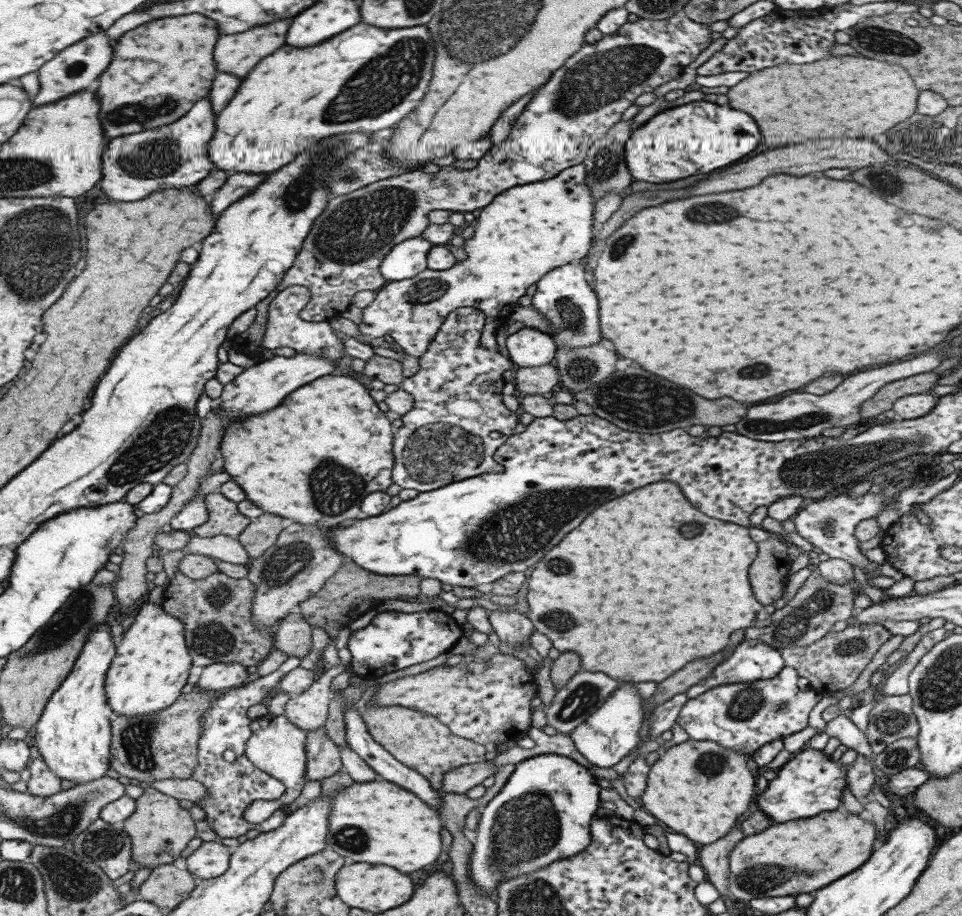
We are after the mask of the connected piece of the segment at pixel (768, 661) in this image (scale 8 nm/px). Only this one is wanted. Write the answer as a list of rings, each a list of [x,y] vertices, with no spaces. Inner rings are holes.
[[[757,640],[741,642],[733,654],[719,666],[715,666],[697,684],[686,690],[688,700],[702,692],[729,683],[751,682],[767,679],[777,674],[784,667],[779,650]]]

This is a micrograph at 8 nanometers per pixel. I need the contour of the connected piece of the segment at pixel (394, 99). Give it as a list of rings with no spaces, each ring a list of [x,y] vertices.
[[[355,24],[339,36],[333,36],[333,40],[329,38],[313,48],[281,46],[245,76],[233,98],[215,116],[215,128],[205,154],[217,170],[268,175],[291,162],[302,149],[312,147],[327,136],[393,128],[421,100],[431,76],[431,64],[433,44],[425,26],[387,32],[367,24]]]

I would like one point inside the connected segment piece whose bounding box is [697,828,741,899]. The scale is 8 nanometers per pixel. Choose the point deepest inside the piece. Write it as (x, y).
(713, 859)

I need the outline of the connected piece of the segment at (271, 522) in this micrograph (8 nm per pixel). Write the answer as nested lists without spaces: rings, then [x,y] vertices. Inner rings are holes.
[[[263,513],[257,518],[250,519],[249,524],[239,533],[237,538],[239,544],[245,548],[249,559],[261,556],[262,552],[273,546],[284,528],[281,520],[283,518],[269,513]]]

